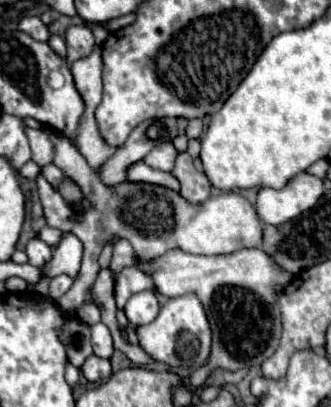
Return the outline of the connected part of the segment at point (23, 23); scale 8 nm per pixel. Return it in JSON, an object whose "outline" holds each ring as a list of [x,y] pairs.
{"outline":[[[23,16],[23,18],[19,18],[17,28],[23,30],[23,32],[27,32],[29,36],[33,36],[35,40],[49,40],[47,26],[39,18],[35,18],[35,16]]]}

